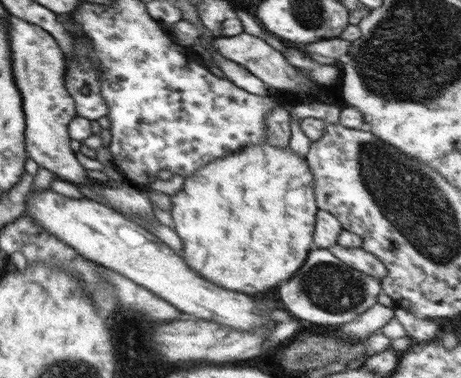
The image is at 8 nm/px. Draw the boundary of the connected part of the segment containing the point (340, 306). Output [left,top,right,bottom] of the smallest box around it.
[278,247,382,327]

